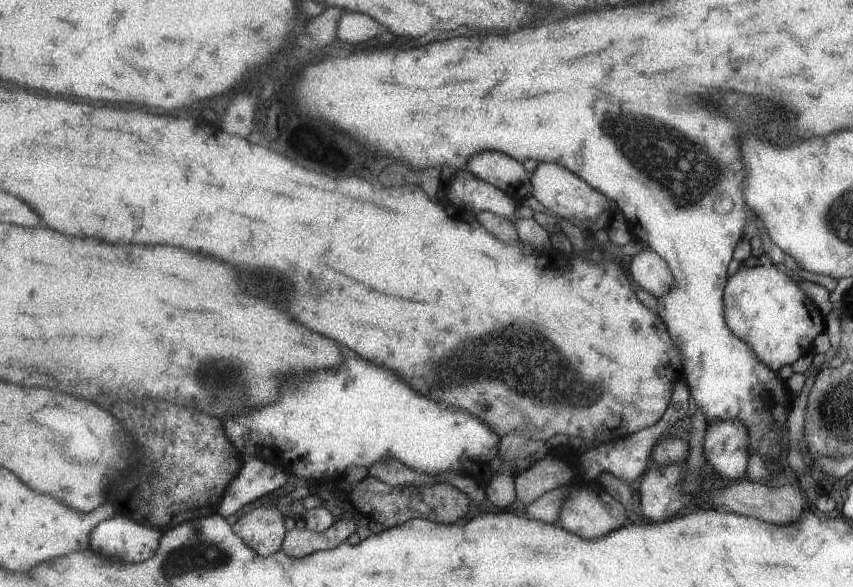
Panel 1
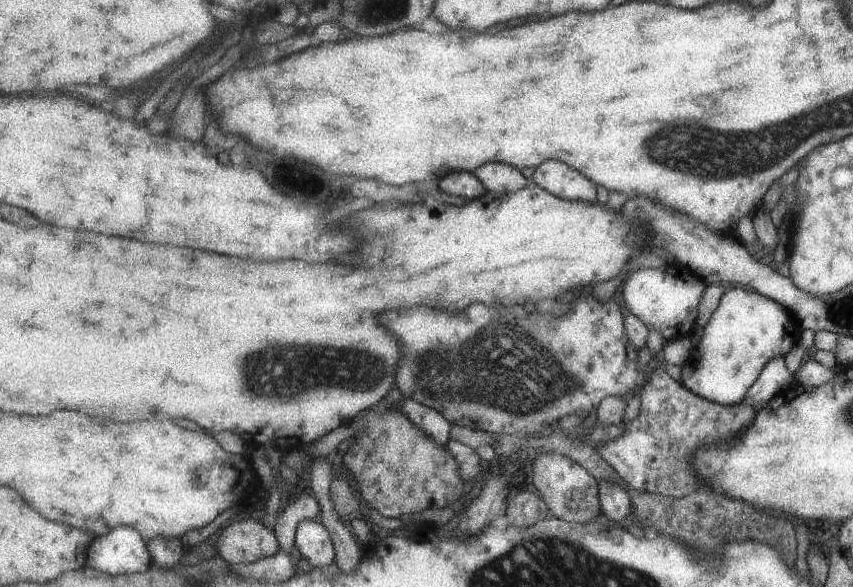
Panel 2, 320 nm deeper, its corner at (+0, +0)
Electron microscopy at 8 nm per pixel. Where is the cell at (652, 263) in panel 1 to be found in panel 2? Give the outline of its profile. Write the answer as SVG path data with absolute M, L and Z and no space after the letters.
M678 263L633 271L623 285L625 308L643 322L648 330L658 330L663 341L677 336L691 337L693 318L697 316L697 302L705 290L703 282L693 276L691 271L689 267Z

